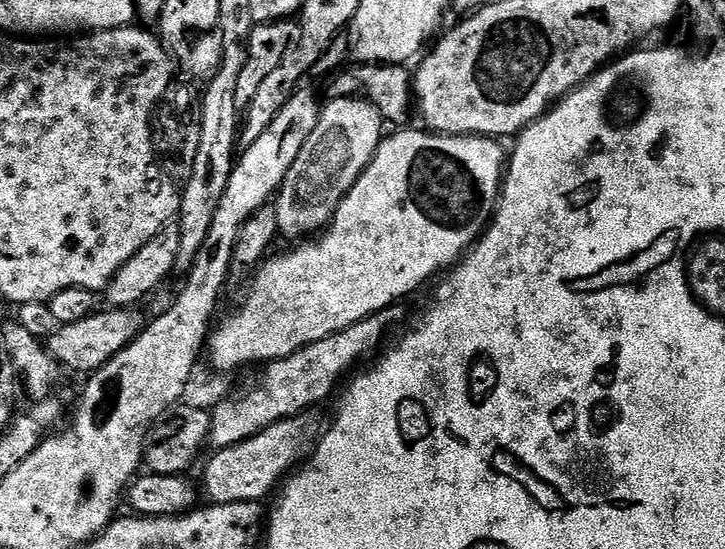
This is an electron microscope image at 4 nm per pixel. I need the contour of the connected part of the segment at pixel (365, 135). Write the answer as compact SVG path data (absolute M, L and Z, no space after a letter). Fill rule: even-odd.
M363 98L329 99L321 107L314 132L301 146L294 166L290 166L284 183L280 185L280 191L274 197L277 233L283 239L285 236L292 240L290 242L296 242L307 237L304 236L307 232L319 233L327 229L344 195L368 169L368 164L385 135L384 128L386 121L380 116L380 112Z

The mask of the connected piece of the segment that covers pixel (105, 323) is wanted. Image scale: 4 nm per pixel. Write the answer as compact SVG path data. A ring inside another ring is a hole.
M108 308L97 310L91 316L82 318L82 322L59 325L47 337L46 347L52 359L61 369L91 374L103 364L108 364L117 354L131 344L146 327L146 319L136 308Z

